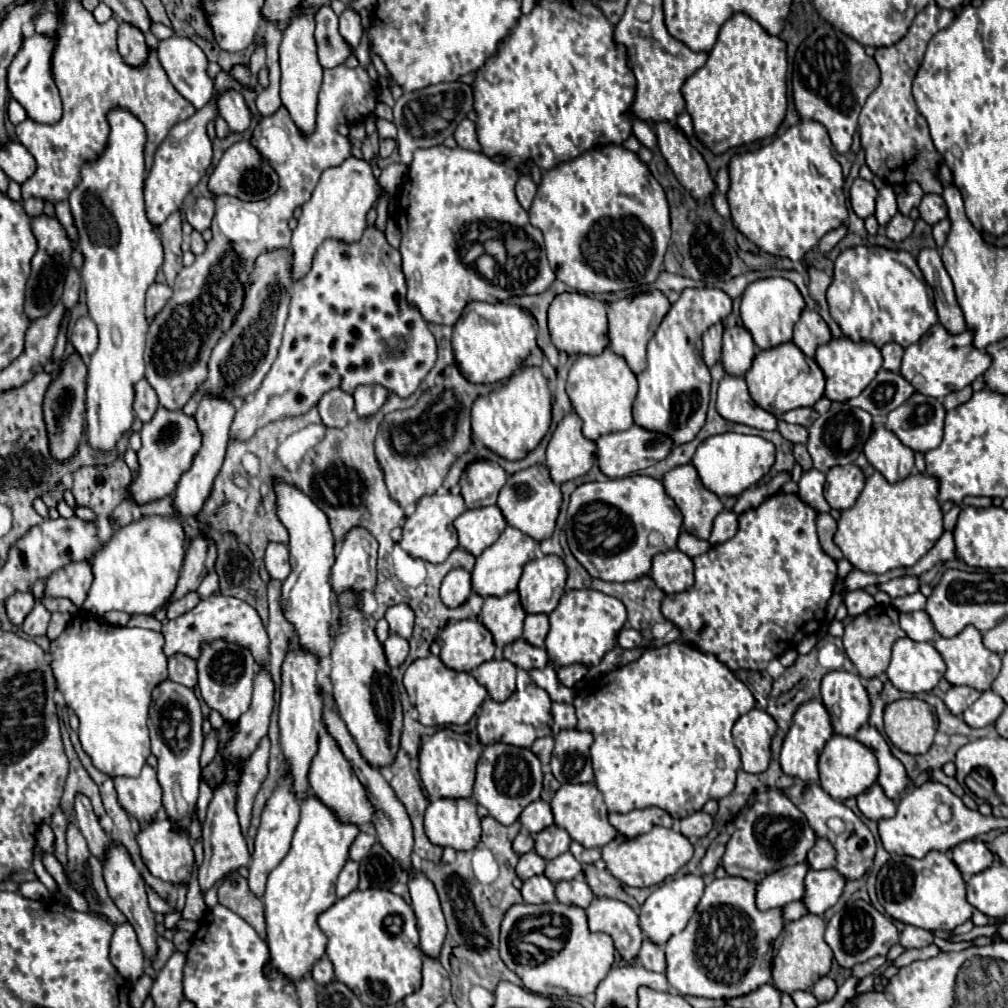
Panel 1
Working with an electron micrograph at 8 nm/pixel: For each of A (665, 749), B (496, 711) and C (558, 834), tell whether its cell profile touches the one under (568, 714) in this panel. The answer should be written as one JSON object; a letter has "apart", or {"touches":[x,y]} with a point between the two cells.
{"A":{"touches":[575,715]},"B":{"touches":[551,718]},"C":"apart"}

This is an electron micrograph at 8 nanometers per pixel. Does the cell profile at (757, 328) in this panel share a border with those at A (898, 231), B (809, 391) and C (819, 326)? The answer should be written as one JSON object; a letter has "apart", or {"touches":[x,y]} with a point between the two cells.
{"A":"apart","B":{"touches":[774,346]},"C":{"touches":[795,324]}}

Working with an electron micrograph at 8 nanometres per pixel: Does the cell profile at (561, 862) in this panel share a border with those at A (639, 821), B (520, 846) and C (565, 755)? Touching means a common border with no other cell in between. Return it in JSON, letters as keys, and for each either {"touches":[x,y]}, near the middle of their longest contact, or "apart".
{"A":"apart","B":"apart","C":"apart"}

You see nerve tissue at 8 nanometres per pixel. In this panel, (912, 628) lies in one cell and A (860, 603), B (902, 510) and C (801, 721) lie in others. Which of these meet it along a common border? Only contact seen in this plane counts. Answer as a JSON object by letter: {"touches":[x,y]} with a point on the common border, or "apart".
{"A":"apart","B":"apart","C":"apart"}

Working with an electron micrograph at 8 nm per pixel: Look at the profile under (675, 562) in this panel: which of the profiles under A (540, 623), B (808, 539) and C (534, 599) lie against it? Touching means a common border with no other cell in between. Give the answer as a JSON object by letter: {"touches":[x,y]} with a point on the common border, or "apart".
{"A":"apart","B":{"touches":[691,585]},"C":"apart"}

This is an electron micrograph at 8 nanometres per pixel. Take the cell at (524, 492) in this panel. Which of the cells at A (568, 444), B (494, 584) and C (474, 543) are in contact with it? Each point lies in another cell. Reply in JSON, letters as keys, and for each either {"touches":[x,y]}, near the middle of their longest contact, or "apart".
{"A":{"touches":[551,477]},"B":{"touches":[524,533]},"C":{"touches":[502,514]}}

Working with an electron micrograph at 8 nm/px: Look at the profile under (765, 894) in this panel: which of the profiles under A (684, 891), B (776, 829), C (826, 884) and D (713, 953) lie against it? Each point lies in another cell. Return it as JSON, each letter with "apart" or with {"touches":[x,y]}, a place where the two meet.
{"A":"apart","B":{"touches":[779,869]},"C":{"touches":[803,883]},"D":{"touches":[757,906]}}

